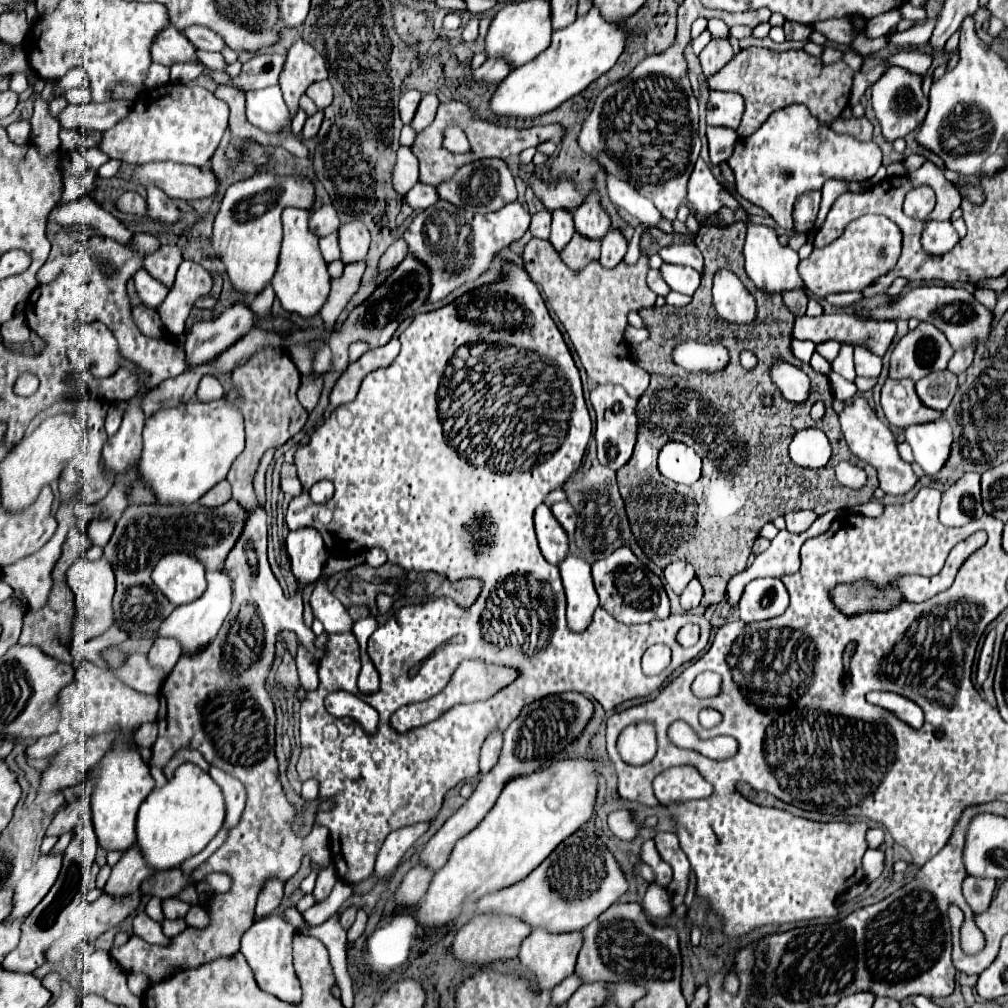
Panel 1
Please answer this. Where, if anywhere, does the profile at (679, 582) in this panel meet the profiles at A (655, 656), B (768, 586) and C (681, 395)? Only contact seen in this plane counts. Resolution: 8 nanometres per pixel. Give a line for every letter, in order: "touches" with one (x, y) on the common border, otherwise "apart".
A: apart
B: apart
C: touches (687, 562)

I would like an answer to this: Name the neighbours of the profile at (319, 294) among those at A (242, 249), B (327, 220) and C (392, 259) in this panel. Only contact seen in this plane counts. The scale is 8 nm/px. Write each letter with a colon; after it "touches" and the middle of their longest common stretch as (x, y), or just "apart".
A: touches (282, 234)
B: touches (309, 229)
C: apart

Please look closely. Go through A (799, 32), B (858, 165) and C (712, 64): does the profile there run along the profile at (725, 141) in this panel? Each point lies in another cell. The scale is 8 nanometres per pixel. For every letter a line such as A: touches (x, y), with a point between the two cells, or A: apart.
A: apart
B: touches (733, 150)
C: apart

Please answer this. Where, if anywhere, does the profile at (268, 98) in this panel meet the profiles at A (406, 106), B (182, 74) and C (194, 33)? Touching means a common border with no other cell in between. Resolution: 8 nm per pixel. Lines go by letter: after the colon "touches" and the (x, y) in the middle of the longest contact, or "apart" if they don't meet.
A: apart
B: apart
C: apart

